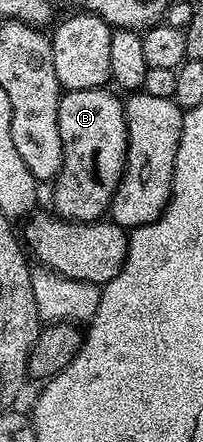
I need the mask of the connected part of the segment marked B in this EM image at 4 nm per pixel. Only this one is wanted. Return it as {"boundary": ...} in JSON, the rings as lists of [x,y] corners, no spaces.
{"boundary":[[[103,87],[77,89],[63,91],[59,96],[57,125],[61,129],[63,164],[53,180],[55,192],[51,195],[51,203],[55,206],[53,211],[58,218],[93,223],[102,220],[111,210],[111,198],[123,176],[123,166],[127,163],[127,122],[123,112],[124,100],[114,90],[107,90]]]}

